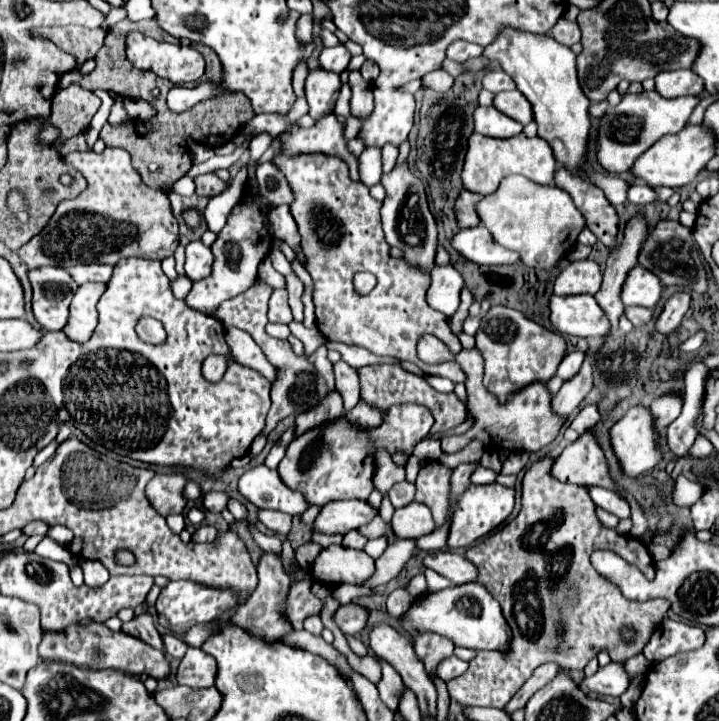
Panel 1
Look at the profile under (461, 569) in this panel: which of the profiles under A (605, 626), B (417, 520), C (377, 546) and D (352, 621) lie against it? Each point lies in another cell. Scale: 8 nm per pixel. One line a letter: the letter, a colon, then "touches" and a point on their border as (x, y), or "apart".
A: touches (471, 564)
B: apart
C: apart
D: apart

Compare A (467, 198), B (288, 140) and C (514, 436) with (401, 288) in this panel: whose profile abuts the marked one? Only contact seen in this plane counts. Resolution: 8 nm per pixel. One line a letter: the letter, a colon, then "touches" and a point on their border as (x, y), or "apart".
A: apart
B: touches (324, 154)
C: touches (462, 369)

